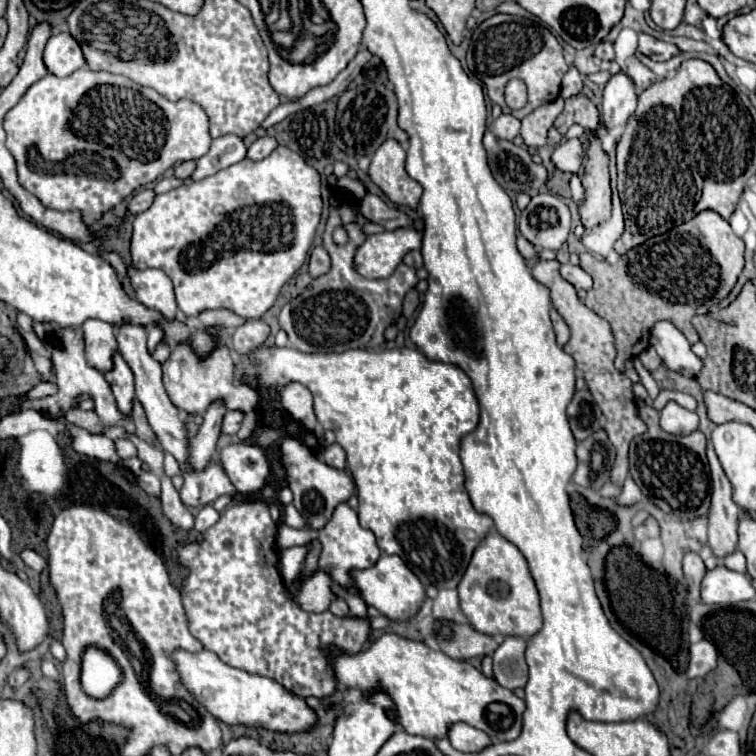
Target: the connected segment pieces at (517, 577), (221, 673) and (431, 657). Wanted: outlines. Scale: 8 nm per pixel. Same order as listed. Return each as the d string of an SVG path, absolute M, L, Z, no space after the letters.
M489 532L475 548L473 558L459 582L459 602L469 624L481 634L529 636L541 628L539 594L529 574L527 562L517 546L509 544L501 534Z
M175 650L171 654L175 670L179 672L181 684L199 700L215 718L225 724L245 724L259 726L277 732L305 732L315 724L315 712L305 704L303 698L289 694L285 688L277 686L271 678L249 674L245 670L227 666L215 652L187 652Z
M385 632L357 654L329 646L325 648L325 658L341 686L359 690L365 696L377 692L387 694L393 700L393 710L387 712L387 716L409 734L445 738L449 722L465 722L479 728L495 742L511 742L521 734L521 718L525 712L521 698L483 676L483 672L469 662L453 660L441 650L429 648L425 642Z

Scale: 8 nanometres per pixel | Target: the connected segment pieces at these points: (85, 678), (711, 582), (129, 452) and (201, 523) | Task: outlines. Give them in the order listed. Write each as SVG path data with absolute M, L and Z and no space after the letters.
M89 648L83 654L81 668L81 686L91 698L105 698L121 680L121 670L103 650Z
M717 566L709 570L701 582L703 604L733 604L755 598L755 590L745 574Z
M115 440L115 450L123 460L137 456L137 448L133 446L131 440Z
M209 504L209 506L205 506L205 508L197 514L195 526L197 526L197 530L203 532L207 526L213 526L217 520L219 520L219 512Z

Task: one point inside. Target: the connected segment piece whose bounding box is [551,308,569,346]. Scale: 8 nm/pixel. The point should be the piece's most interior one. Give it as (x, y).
(561, 331)

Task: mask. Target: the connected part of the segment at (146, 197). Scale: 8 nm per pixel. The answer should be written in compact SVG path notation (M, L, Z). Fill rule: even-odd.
M145 188L145 190L137 192L137 194L131 198L129 206L127 206L127 208L129 208L129 214L141 214L141 212L149 210L149 206L153 204L153 198L155 198L155 194L153 194L151 188Z

